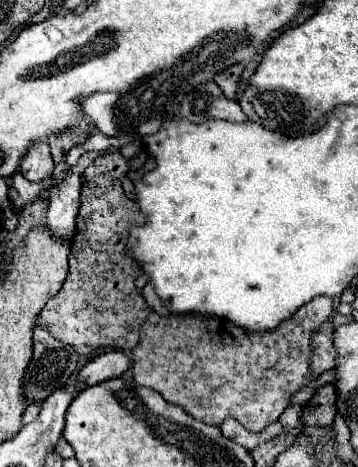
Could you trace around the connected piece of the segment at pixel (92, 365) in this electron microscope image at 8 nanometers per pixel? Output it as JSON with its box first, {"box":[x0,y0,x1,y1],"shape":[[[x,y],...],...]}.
{"box":[76,351,130,388],"shape":[[[121,351],[100,354],[78,372],[78,378],[76,378],[78,388],[80,386],[94,386],[94,384],[118,378],[128,370],[128,366],[130,366],[130,358]]]}

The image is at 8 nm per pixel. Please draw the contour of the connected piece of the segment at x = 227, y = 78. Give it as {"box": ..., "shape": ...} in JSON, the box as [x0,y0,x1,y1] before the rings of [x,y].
{"box":[214,64,244,98],"shape":[[[234,64],[232,68],[226,68],[224,72],[216,74],[214,82],[222,88],[222,92],[228,96],[228,98],[234,98],[236,96],[236,88],[238,88],[238,78],[244,70],[244,64]]]}

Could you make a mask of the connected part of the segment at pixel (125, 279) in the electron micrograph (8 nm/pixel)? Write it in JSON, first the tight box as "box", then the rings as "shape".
{"box":[36,152,152,354],"shape":[[[120,152],[98,156],[84,170],[70,270],[58,294],[36,318],[38,326],[47,328],[54,338],[72,346],[78,354],[90,354],[100,346],[132,350],[138,344],[140,326],[152,312],[136,288],[138,262],[126,250],[128,230],[134,224],[144,224],[138,204],[124,194],[120,182],[128,170],[128,160]]]}

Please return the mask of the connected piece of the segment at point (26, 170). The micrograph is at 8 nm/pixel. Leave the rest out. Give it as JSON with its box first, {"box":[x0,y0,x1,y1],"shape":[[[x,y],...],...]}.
{"box":[20,142,52,182],"shape":[[[36,142],[34,146],[28,148],[24,154],[24,160],[20,162],[20,172],[26,176],[30,182],[40,182],[46,176],[52,174],[52,154],[46,142]]]}

